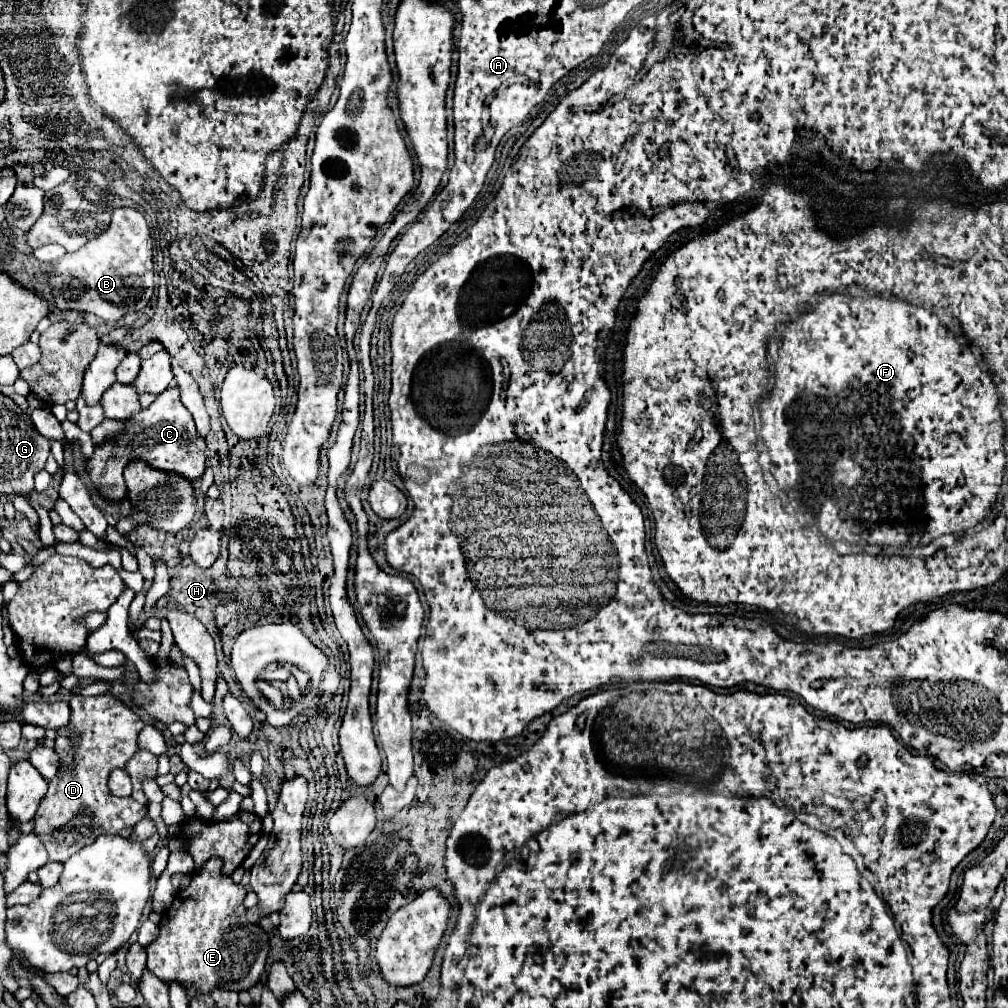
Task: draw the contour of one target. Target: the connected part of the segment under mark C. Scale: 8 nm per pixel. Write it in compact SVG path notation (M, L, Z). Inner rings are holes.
M169 388L161 392L149 408L131 416L131 420L125 420L123 424L125 424L125 430L119 436L99 444L93 456L85 464L85 472L89 474L95 490L99 490L99 494L107 502L121 502L127 498L123 470L127 468L131 460L139 460L139 458L143 460L145 456L149 456L149 460L145 458L145 464L149 464L151 468L185 476L189 482L197 482L203 476L207 468L205 438L197 436L197 430L193 428L193 418L189 416L189 410L181 404L177 388ZM147 446L149 446L149 452L147 452Z

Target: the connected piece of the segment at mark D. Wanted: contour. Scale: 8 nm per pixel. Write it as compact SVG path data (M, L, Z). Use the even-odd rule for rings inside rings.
M107 694L73 696L69 700L69 706L71 706L69 724L65 728L59 728L57 738L55 738L55 750L59 754L59 770L57 770L55 778L49 782L49 790L43 796L43 800L37 808L37 814L33 818L33 822L35 822L33 834L41 836L41 842L45 844L45 848L49 852L49 860L53 860L53 862L65 862L69 856L73 856L81 848L93 844L101 834L119 834L119 836L129 838L133 824L143 820L148 812L147 805L140 804L132 797L117 798L107 788L111 770L125 768L125 764L137 752L137 736L143 730L143 722L139 720L139 716L131 708L123 706L119 700L115 700L113 696L107 696Z

